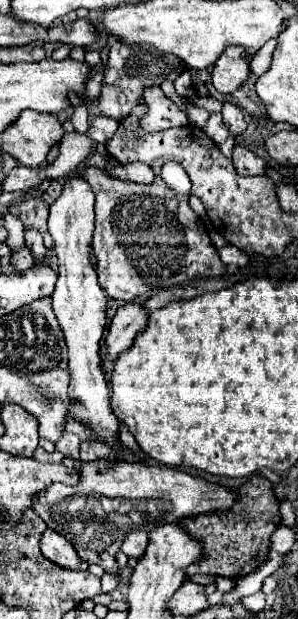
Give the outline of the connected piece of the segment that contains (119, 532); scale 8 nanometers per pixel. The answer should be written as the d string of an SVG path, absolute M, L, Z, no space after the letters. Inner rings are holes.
M95 459L81 463L79 475L77 485L53 483L45 491L33 495L33 511L49 529L65 535L87 563L97 563L105 571L119 571L115 553L129 531L151 531L157 525L181 523L187 515L225 509L235 499L233 491L227 487L207 483L205 479L173 467L151 467L139 461Z

